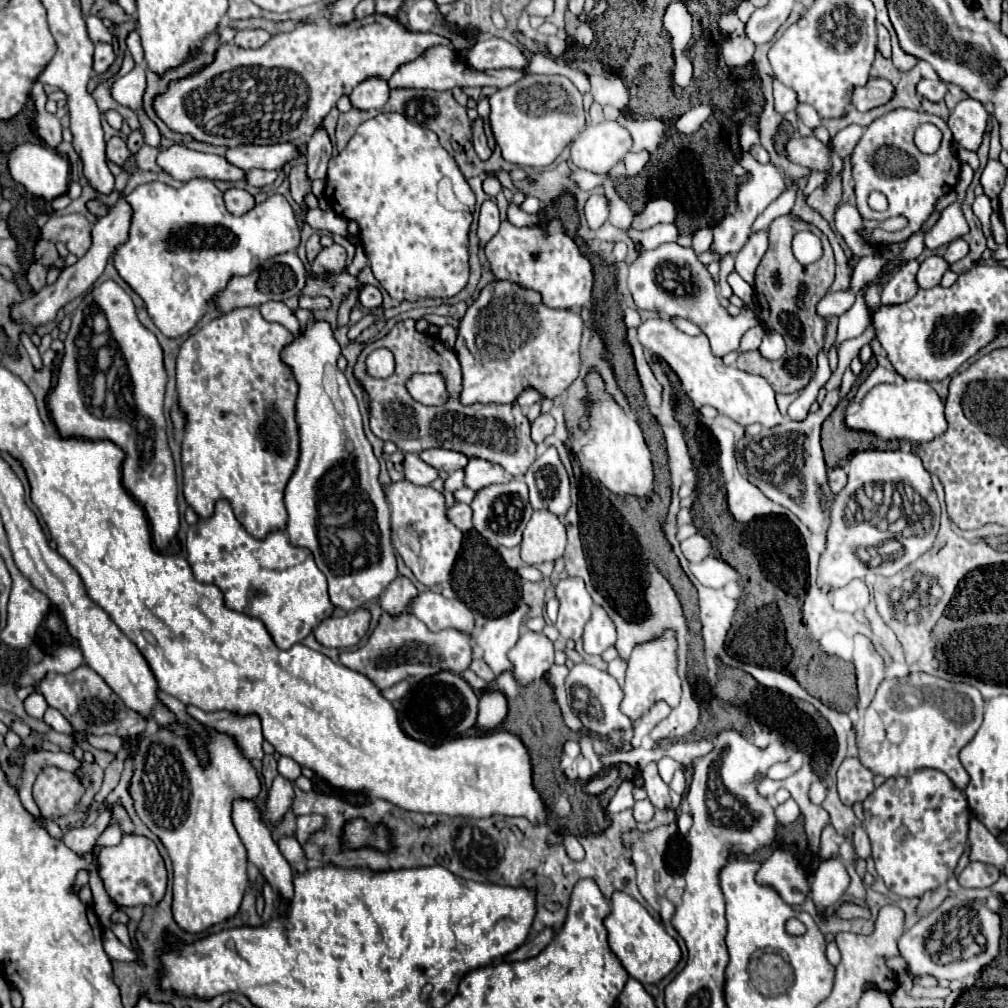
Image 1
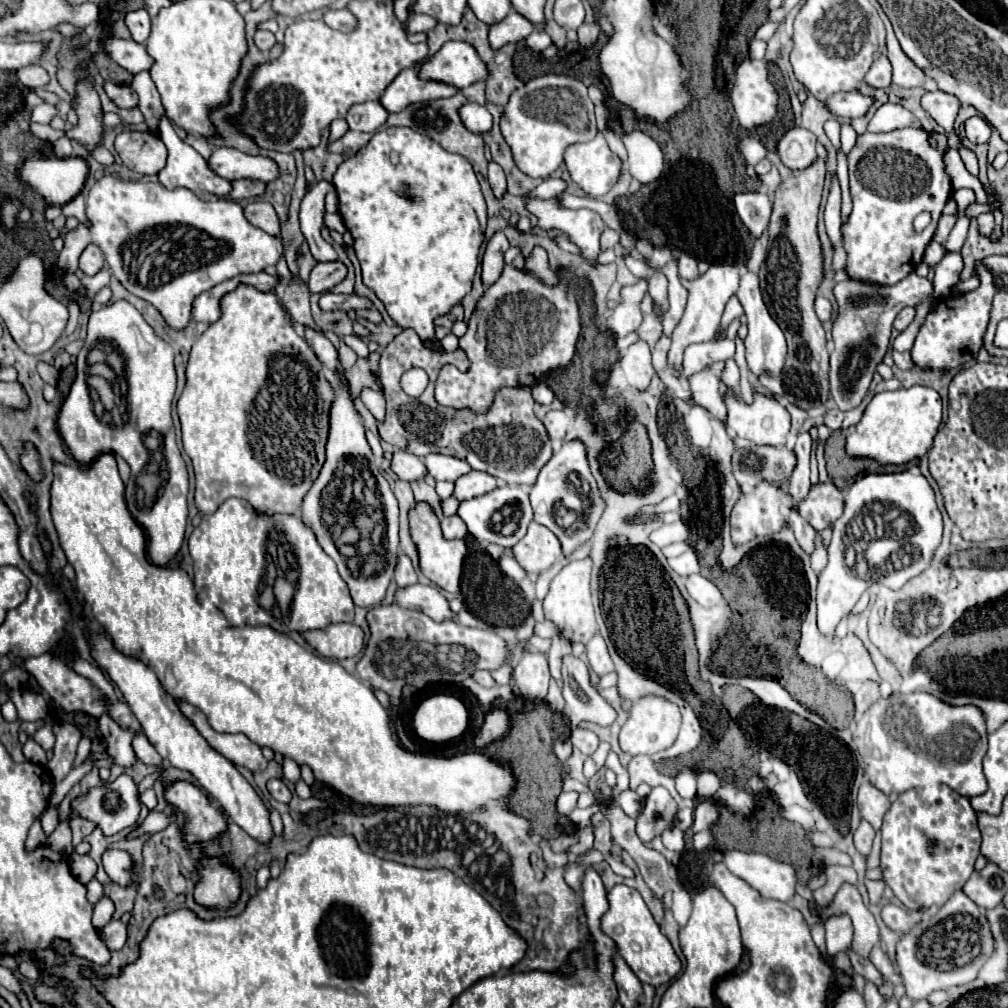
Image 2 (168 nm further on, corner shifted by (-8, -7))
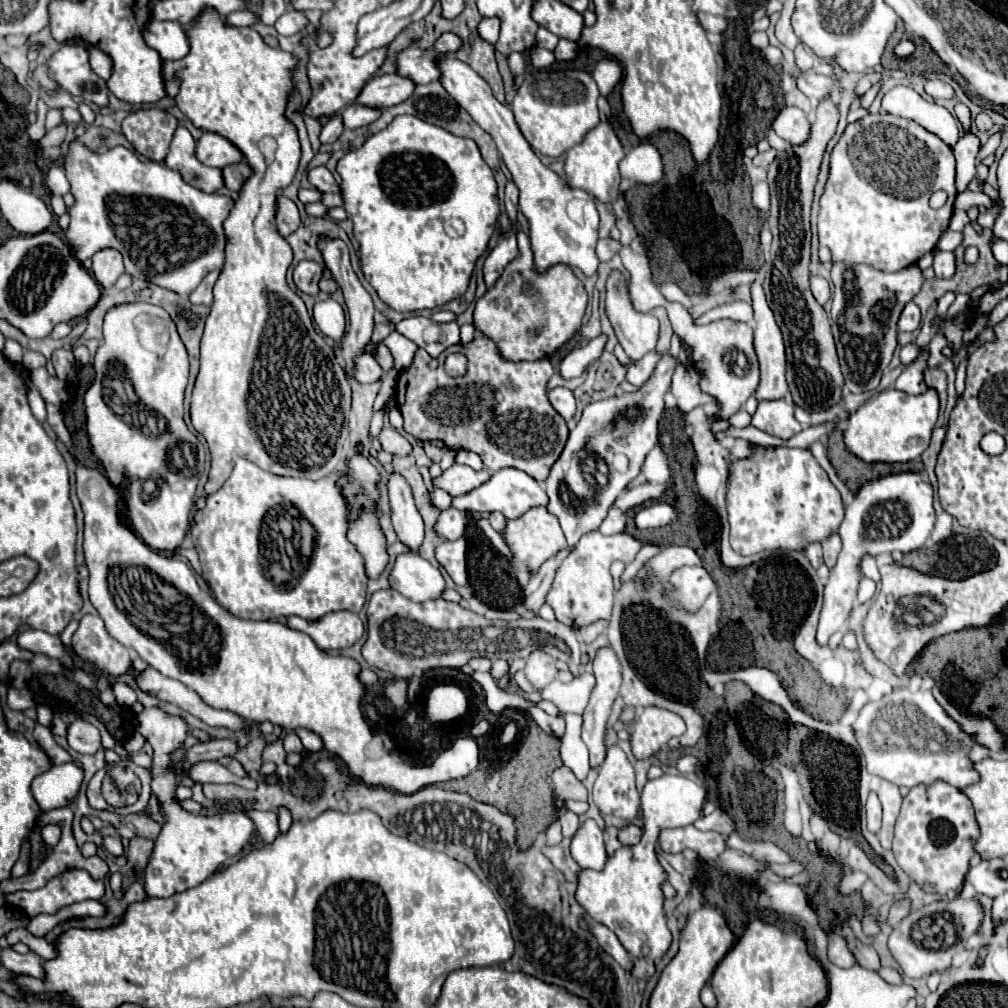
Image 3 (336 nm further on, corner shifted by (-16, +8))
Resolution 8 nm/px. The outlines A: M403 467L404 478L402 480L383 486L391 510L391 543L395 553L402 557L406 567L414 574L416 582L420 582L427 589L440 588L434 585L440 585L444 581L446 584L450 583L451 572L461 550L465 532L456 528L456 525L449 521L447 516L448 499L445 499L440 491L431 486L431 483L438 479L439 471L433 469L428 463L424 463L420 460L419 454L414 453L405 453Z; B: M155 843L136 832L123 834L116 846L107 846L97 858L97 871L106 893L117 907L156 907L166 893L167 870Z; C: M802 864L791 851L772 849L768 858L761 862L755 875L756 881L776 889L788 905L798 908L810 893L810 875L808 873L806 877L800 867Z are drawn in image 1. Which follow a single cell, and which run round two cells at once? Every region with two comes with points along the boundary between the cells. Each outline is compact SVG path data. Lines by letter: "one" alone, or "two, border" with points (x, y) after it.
A: two, border (404, 478), (413, 484), (430, 486)
B: one
C: one

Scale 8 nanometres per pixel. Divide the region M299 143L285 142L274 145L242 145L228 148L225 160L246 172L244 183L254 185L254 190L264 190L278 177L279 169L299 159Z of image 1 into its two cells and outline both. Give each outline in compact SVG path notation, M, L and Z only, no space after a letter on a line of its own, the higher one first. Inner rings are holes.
M285 142L274 145L242 145L228 148L225 160L230 161L236 168L247 172L250 169L279 170L286 164L299 159L302 152L299 143Z
M250 169L246 172L246 180L244 183L254 185L254 190L264 190L270 184L273 184L278 177L277 170L264 170L264 169Z

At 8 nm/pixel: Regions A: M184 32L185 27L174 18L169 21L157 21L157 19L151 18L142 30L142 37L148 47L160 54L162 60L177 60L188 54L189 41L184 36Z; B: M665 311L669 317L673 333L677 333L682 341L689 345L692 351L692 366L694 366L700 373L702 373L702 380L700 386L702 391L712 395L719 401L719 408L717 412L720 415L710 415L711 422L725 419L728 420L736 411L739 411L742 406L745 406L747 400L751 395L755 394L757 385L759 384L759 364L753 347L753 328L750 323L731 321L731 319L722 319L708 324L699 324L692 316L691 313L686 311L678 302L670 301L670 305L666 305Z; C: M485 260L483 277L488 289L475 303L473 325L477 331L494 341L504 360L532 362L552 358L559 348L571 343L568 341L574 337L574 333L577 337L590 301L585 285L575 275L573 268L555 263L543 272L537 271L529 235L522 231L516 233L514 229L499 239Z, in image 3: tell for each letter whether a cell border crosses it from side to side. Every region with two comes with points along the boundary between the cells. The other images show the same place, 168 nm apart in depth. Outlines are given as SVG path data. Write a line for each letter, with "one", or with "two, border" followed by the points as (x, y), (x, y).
A: one
B: one
C: two, border (517, 233), (517, 255), (503, 269), (495, 283), (488, 288)

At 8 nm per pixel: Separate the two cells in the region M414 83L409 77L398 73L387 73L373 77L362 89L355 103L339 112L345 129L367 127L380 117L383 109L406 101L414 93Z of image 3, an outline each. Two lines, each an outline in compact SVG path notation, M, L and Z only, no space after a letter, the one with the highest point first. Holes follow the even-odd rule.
M395 72L378 75L368 81L360 96L356 98L356 102L368 107L386 109L406 101L412 96L416 87L417 83L412 79Z
M351 103L339 112L342 115L345 129L358 129L359 127L367 127L373 121L380 117L383 109L376 107L368 107L361 103Z

